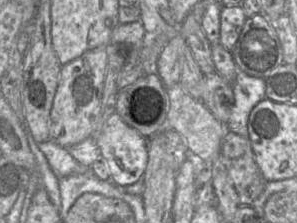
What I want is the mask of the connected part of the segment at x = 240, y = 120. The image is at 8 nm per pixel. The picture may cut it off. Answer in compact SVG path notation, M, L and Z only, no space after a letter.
M238 69L231 86L235 101L227 127L242 137L248 137L249 114L256 104L266 99L265 80L250 76L243 70Z

